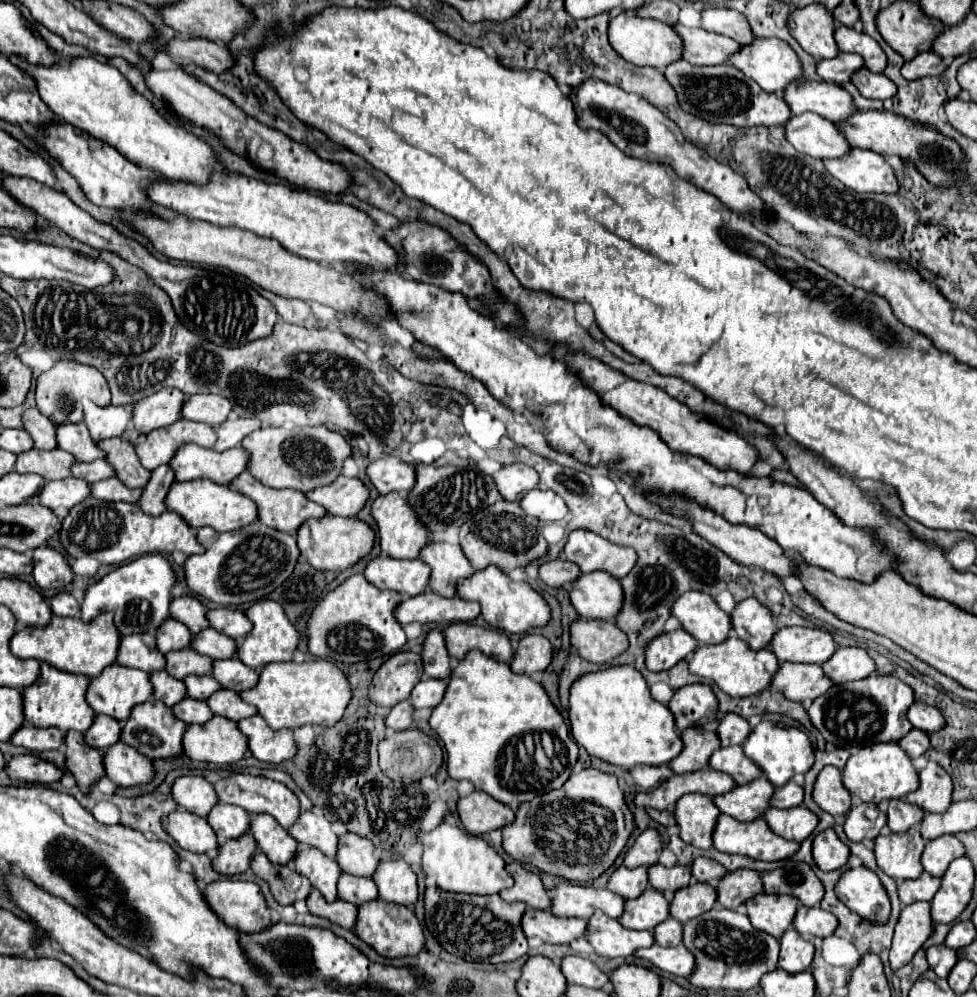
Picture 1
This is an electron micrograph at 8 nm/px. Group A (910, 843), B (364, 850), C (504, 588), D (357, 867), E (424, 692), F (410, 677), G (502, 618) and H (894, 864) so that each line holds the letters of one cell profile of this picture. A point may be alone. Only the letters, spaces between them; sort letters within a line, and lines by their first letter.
A H
B D
C G
E
F

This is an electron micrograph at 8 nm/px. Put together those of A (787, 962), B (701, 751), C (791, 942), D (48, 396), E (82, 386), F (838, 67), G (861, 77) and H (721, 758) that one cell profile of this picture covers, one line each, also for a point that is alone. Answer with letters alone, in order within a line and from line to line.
A C
B
D E
F
G
H

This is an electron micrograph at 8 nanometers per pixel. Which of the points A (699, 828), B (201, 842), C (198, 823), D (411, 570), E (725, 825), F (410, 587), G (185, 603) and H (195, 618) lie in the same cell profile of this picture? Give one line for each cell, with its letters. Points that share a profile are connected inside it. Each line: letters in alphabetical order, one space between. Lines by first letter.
A
B C
D F
E
G H

